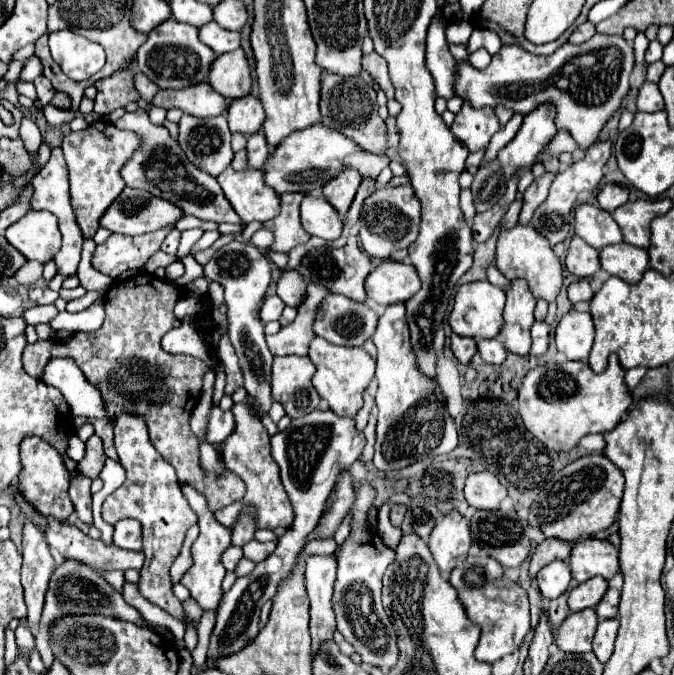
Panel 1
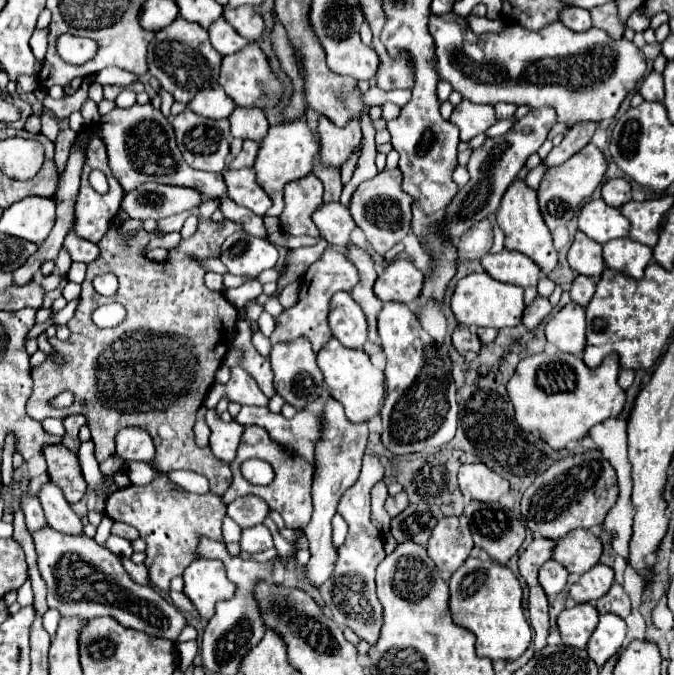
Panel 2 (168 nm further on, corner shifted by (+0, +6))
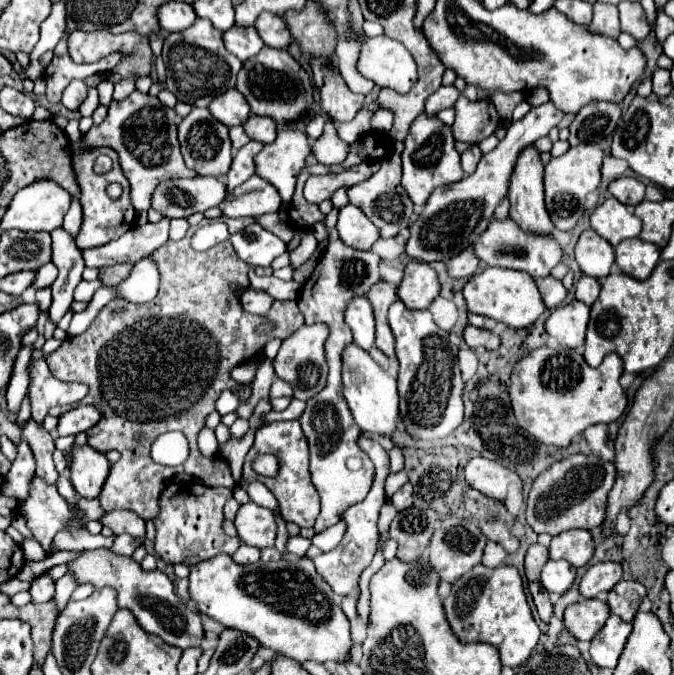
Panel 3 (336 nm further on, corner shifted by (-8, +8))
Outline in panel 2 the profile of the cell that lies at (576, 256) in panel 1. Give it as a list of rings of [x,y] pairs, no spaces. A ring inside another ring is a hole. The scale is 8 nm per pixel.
[[[583,232],[575,234],[575,240],[569,248],[567,260],[569,260],[569,266],[577,274],[585,274],[585,276],[599,276],[605,268],[603,254],[601,254],[601,244],[593,242]]]

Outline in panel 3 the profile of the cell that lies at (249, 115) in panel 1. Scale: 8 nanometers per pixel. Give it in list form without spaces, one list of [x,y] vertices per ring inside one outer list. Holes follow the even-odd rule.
[[[251,114],[249,120],[243,124],[245,128],[245,134],[251,138],[251,140],[257,140],[261,144],[269,144],[275,140],[275,128],[277,124],[267,118],[267,116],[257,116],[257,114]]]

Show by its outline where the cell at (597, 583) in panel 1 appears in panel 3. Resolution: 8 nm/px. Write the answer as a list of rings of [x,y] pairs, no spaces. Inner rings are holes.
[[[599,562],[585,572],[579,592],[585,598],[595,598],[599,592],[609,592],[621,580],[621,576],[623,568],[619,562]]]

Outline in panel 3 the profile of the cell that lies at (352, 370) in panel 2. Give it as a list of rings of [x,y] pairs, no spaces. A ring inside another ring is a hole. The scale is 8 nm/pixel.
[[[349,344],[343,352],[343,384],[345,384],[345,400],[357,426],[363,432],[375,432],[383,436],[391,436],[399,424],[399,394],[397,394],[397,380],[391,378],[379,364],[359,348],[357,344]],[[393,388],[393,400],[389,400],[389,390]],[[377,402],[377,404],[373,404]]]

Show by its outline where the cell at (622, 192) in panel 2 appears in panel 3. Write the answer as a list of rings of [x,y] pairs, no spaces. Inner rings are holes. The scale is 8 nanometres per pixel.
[[[617,178],[609,184],[609,194],[615,196],[625,206],[637,206],[645,196],[645,184],[637,178]]]

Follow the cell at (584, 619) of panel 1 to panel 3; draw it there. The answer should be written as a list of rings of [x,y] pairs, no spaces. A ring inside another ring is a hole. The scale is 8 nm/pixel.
[[[597,598],[581,600],[577,604],[567,606],[565,610],[565,626],[577,640],[593,640],[593,636],[603,628],[603,624],[609,618],[609,606],[607,602],[601,602]]]

